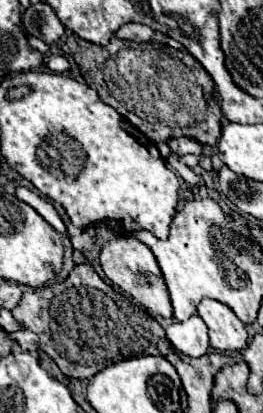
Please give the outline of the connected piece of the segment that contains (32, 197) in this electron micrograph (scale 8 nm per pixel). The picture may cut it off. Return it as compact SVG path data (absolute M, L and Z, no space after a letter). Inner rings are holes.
M19 185L16 188L16 196L20 198L20 200L24 200L26 204L30 204L48 224L52 224L60 234L64 234L66 232L66 226L64 226L64 222L62 222L62 218L58 216L58 212L54 210L54 206L52 204L48 204L48 202L44 202L38 194L34 194L34 192L30 192L28 188L24 188L24 186Z

